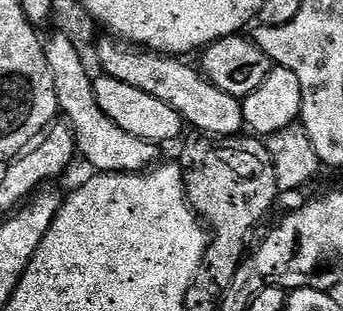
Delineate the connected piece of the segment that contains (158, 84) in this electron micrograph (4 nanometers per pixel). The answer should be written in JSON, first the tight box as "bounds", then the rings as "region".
{"bounds":[95,38,244,138],"region":[[[106,38],[95,48],[102,75],[117,78],[133,90],[145,90],[153,98],[161,98],[182,118],[184,125],[191,124],[196,133],[216,138],[238,136],[244,131],[243,101],[233,94],[225,94],[213,82],[209,82],[198,67],[190,68],[183,58],[164,56],[162,52],[144,50],[136,45],[126,43],[118,38]]]}

